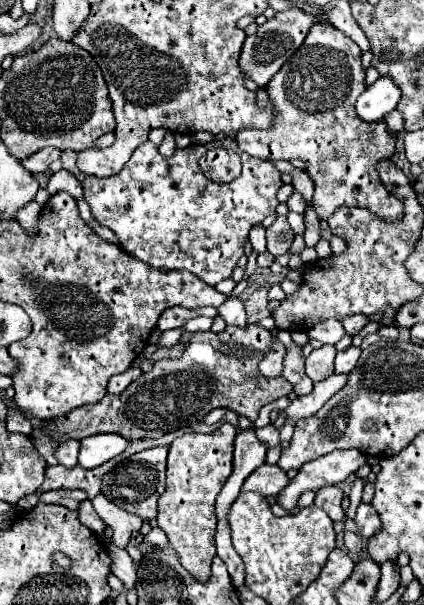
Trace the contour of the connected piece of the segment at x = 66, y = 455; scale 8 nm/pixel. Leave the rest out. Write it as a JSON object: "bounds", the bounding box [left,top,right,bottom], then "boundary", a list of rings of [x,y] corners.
{"bounds":[55,440,79,468],"boundary":[[[67,440],[67,442],[63,442],[63,444],[57,448],[55,456],[57,456],[59,464],[71,468],[71,466],[77,464],[77,450],[79,450],[79,442],[77,442],[77,440]]]}

